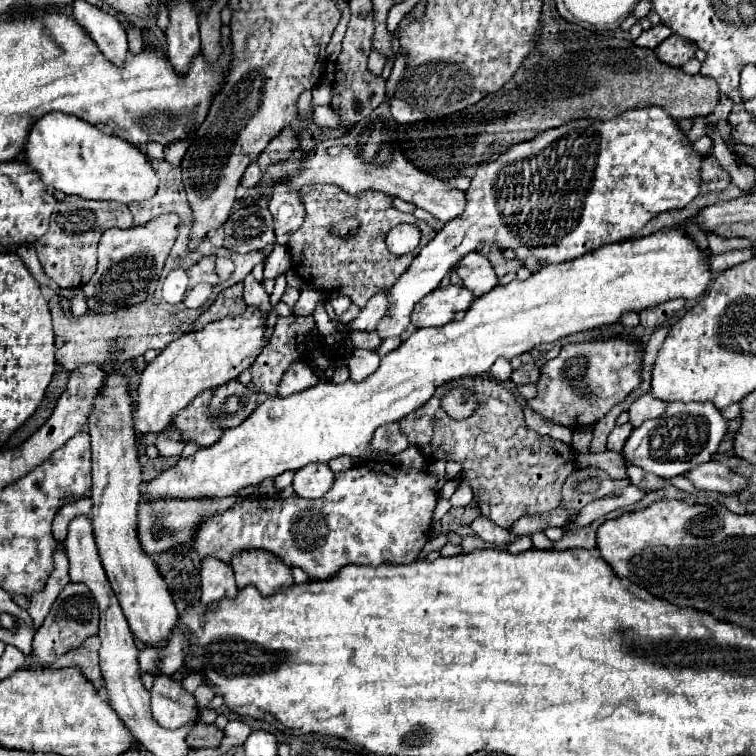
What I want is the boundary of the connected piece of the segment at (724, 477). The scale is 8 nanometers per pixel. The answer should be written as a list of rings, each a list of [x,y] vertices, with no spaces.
[[[712,460],[706,464],[700,464],[692,472],[686,474],[686,478],[698,488],[708,492],[722,492],[722,494],[738,494],[748,488],[748,480],[736,472],[732,472],[724,462]]]

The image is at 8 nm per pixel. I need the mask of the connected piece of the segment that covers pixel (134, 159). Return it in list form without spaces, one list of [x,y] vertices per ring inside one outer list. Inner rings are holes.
[[[50,112],[32,126],[24,154],[26,162],[40,174],[44,184],[84,200],[138,204],[152,198],[158,190],[158,176],[142,150],[118,136],[106,136],[96,126],[62,112]]]

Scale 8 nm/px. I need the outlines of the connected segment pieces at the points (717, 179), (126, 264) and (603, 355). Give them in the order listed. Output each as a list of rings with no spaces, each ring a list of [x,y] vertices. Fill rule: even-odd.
[[[708,150],[702,156],[702,180],[704,180],[702,194],[726,190],[728,184],[730,184],[730,174],[718,164],[718,160],[716,160],[712,150]]]
[[[162,214],[144,226],[108,230],[98,246],[98,270],[84,286],[90,312],[114,312],[146,300],[156,290],[164,262],[178,236],[178,214]]]
[[[626,338],[594,340],[568,344],[562,352],[544,364],[538,380],[538,396],[528,400],[526,406],[542,414],[544,418],[568,426],[572,430],[596,424],[614,404],[622,402],[640,384],[640,360],[644,350],[640,344]]]

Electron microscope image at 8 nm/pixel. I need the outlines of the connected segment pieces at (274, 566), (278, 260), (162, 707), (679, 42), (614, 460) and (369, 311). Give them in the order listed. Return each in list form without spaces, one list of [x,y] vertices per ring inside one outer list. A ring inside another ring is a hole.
[[[238,552],[238,556],[230,560],[230,566],[234,570],[238,588],[254,584],[264,596],[270,596],[272,592],[294,584],[290,566],[282,564],[278,556],[270,556],[270,552]]]
[[[274,246],[272,252],[266,256],[264,262],[264,278],[276,278],[280,274],[286,274],[290,270],[290,254],[286,248],[282,246]]]
[[[154,676],[152,696],[152,716],[162,728],[180,728],[184,724],[196,722],[196,700],[186,690],[182,690],[180,682],[170,676]]]
[[[672,34],[654,52],[656,52],[658,60],[662,60],[664,64],[672,64],[674,68],[682,68],[688,62],[688,58],[694,56],[696,44],[692,44],[690,40],[678,36],[678,34]]]
[[[605,451],[599,454],[581,456],[576,458],[574,463],[582,468],[594,466],[602,469],[613,479],[628,478],[623,459],[616,452]]]
[[[380,292],[378,296],[370,298],[370,302],[360,310],[360,314],[346,326],[346,332],[372,332],[376,330],[382,316],[388,312],[388,294]]]

